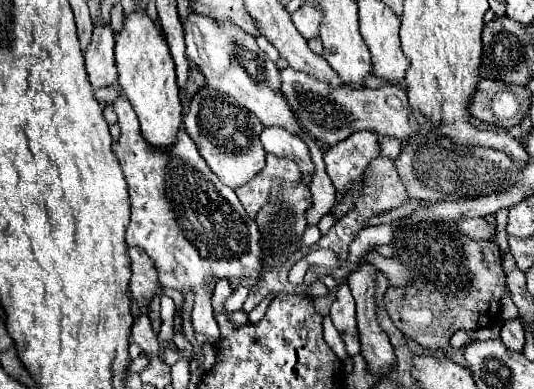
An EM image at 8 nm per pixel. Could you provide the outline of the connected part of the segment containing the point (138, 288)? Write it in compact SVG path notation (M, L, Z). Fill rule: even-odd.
M129 247L129 257L131 257L131 269L133 269L131 297L139 303L141 313L149 315L151 299L161 289L161 283L159 283L159 277L157 277L157 269L153 265L153 259L149 255L145 255L143 249Z

